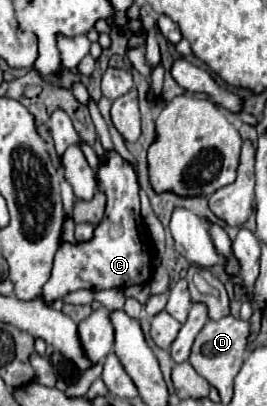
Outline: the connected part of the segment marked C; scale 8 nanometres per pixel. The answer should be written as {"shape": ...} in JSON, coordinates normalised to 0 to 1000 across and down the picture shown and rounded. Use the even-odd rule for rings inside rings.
{"shape":[[[438,372],[393,377],[401,401],[378,406],[363,426],[371,466],[401,480],[401,515],[393,534],[356,564],[356,579],[326,599],[258,603],[236,599],[206,628],[199,667],[184,692],[161,702],[161,746],[176,756],[199,751],[199,741],[236,736],[251,722],[288,712],[423,712],[423,707],[491,707],[551,697],[573,677],[573,648],[566,623],[551,608],[543,564],[528,554],[528,525],[521,525],[521,451],[498,411],[446,387]]]}

